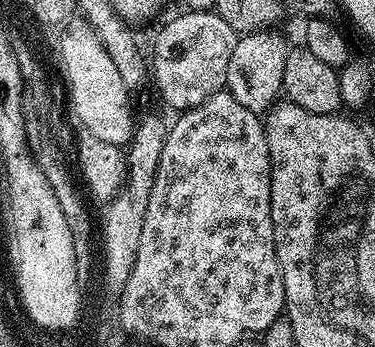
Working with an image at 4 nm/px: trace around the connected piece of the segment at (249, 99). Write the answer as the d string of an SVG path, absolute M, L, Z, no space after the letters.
M260 30L240 35L233 46L233 54L229 58L226 91L231 93L245 110L256 114L270 113L273 105L280 99L285 78L285 58L289 51L289 43L275 30Z

